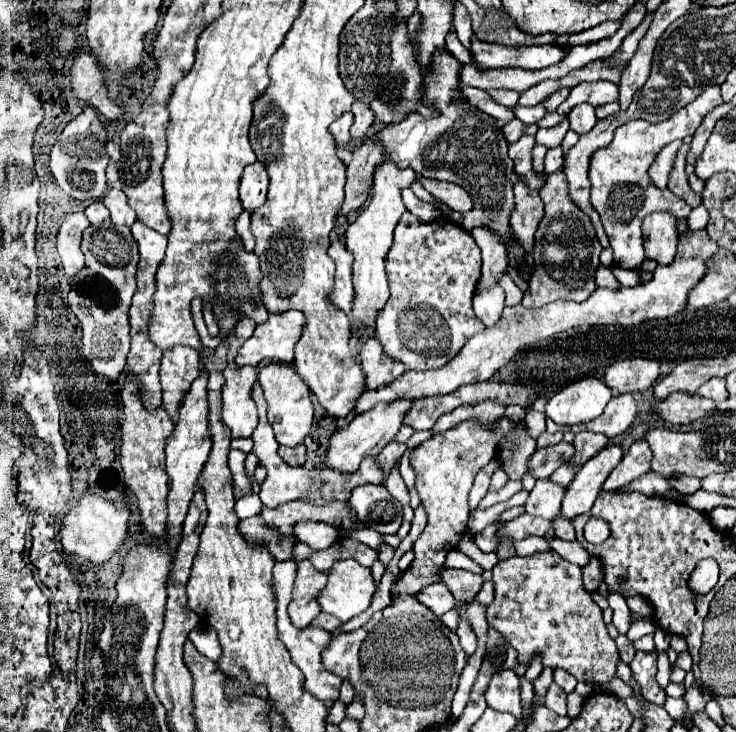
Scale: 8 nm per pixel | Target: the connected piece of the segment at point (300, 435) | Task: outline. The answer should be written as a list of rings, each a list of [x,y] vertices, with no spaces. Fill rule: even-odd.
[[[269,364],[259,370],[259,382],[267,400],[267,420],[273,426],[275,438],[283,446],[297,446],[309,434],[313,424],[313,402],[307,384],[287,364]]]

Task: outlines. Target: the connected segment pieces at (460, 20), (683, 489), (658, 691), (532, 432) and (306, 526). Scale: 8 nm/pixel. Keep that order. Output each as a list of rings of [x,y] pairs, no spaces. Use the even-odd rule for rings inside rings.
[[[457,2],[457,6],[455,6],[457,10],[455,10],[455,18],[453,18],[453,28],[455,28],[455,34],[457,34],[457,38],[469,48],[469,38],[473,36],[473,30],[471,30],[471,20],[469,20],[469,16],[467,16],[467,10],[465,10],[465,6],[463,4],[459,4]]]
[[[671,476],[669,484],[683,496],[689,496],[691,492],[697,492],[701,488],[701,480],[695,476]]]
[[[635,652],[633,662],[629,664],[635,682],[641,686],[641,694],[653,702],[663,706],[667,694],[665,690],[659,686],[655,674],[657,674],[657,652]]]
[[[529,410],[525,416],[525,426],[527,426],[527,434],[537,440],[545,432],[545,414]]]
[[[301,520],[299,524],[295,524],[295,536],[315,550],[327,548],[329,544],[333,544],[339,538],[337,530],[333,526],[317,524],[317,522],[309,522],[309,520]]]

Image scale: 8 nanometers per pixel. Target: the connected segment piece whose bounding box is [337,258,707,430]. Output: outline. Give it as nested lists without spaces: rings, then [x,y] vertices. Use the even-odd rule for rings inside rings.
[[[699,258],[697,270],[691,266],[691,260],[675,260],[669,266],[657,266],[653,272],[653,280],[647,284],[639,284],[633,288],[621,286],[619,290],[611,288],[597,288],[595,294],[591,294],[585,302],[569,302],[569,300],[555,300],[543,308],[523,308],[519,306],[505,306],[501,318],[497,320],[495,328],[485,328],[483,332],[471,336],[459,356],[455,356],[451,362],[447,362],[441,368],[435,370],[425,370],[425,372],[413,372],[405,370],[405,376],[399,376],[395,384],[387,384],[387,388],[377,388],[377,390],[365,390],[363,396],[359,396],[355,408],[347,418],[337,420],[337,430],[345,428],[355,416],[371,410],[379,402],[395,402],[395,400],[415,400],[415,398],[425,398],[425,396],[437,396],[437,394],[449,394],[457,390],[463,384],[475,384],[475,382],[485,382],[489,380],[501,366],[511,362],[511,358],[527,344],[545,340],[553,334],[565,332],[569,328],[579,328],[579,326],[633,326],[643,320],[653,320],[653,318],[667,318],[677,312],[681,312],[687,306],[687,294],[689,290],[703,278],[707,266],[705,258]]]

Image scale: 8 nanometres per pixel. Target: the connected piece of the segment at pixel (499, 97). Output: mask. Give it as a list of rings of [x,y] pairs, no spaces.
[[[501,90],[501,92],[489,92],[489,96],[497,102],[497,104],[503,104],[503,106],[507,106],[507,108],[511,108],[511,106],[515,106],[517,104],[517,100],[519,100],[519,92],[509,92],[509,90]]]

